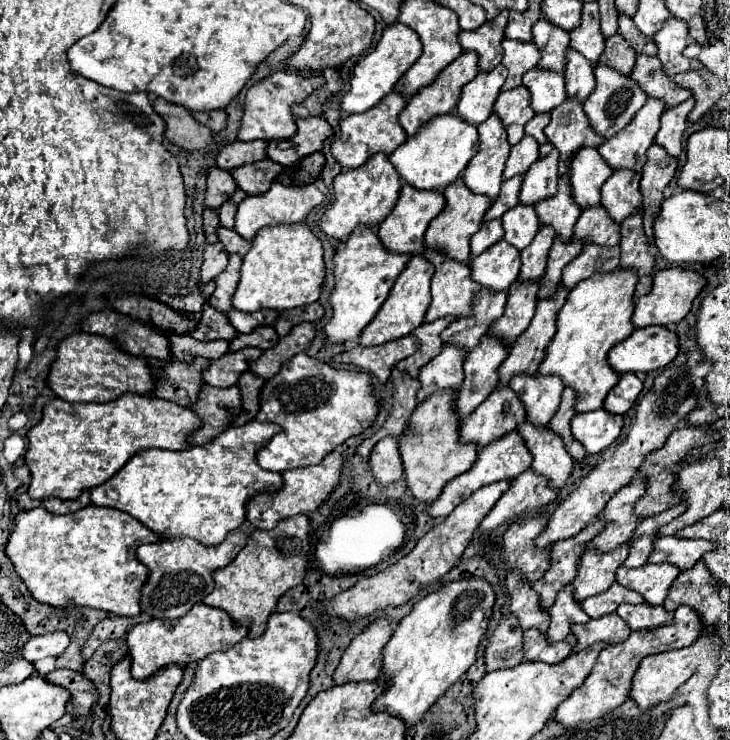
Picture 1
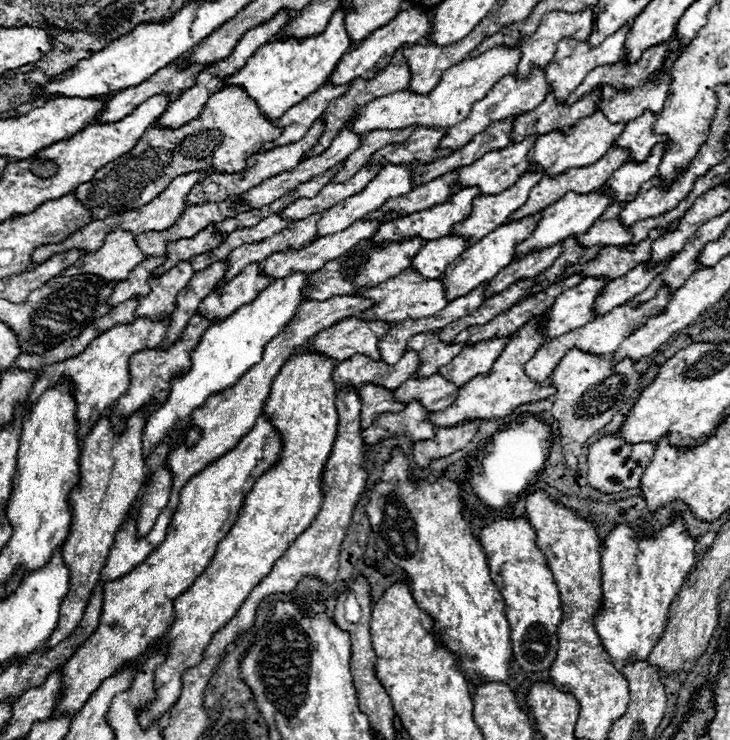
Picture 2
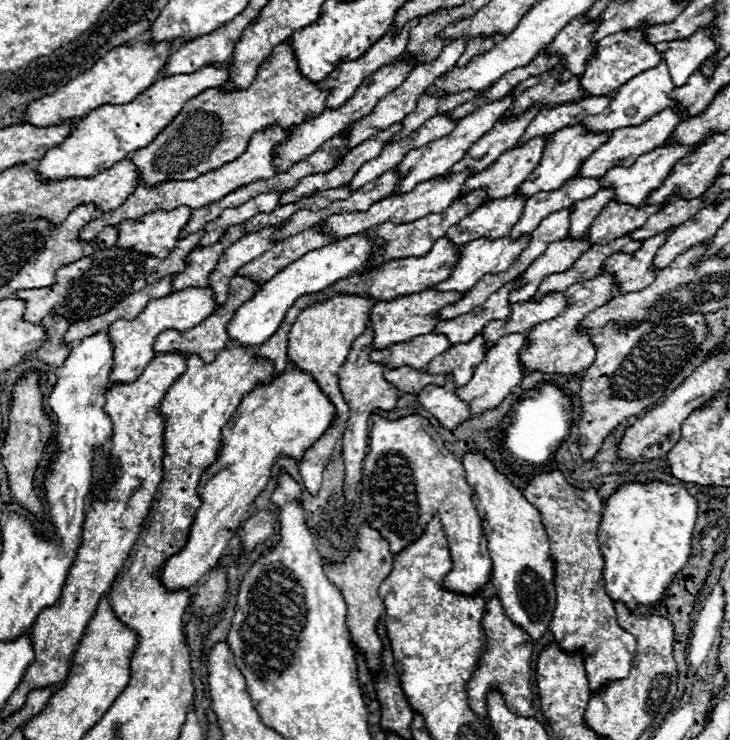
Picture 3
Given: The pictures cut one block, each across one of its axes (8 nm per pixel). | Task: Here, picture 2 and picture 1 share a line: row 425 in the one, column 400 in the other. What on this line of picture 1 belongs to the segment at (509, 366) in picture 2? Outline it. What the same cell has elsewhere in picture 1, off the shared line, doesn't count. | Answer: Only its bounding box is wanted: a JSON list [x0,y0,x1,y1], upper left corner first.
[400,394,476,504]

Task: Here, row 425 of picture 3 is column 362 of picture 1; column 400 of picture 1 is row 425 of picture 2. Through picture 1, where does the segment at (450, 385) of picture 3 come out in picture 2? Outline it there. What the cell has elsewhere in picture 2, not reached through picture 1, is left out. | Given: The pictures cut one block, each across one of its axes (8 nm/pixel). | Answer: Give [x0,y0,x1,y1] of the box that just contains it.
[362,402,434,446]

